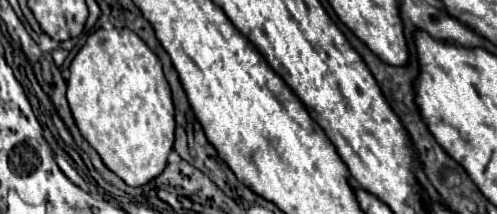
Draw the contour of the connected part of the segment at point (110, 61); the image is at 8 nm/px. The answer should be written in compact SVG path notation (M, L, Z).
M99 28L99 30L95 30L95 32L87 38L85 46L77 52L77 56L73 58L73 62L71 62L71 66L69 66L69 72L71 72L71 76L69 76L69 80L67 80L67 102L69 102L71 114L73 114L73 118L75 118L77 128L81 130L81 136L91 144L91 148L95 148L95 152L101 156L103 164L105 164L109 170L113 170L127 186L143 186L143 184L147 184L149 180L157 178L157 174L161 174L161 170L163 170L165 164L167 164L169 152L173 150L173 136L175 136L175 116L173 116L175 110L173 110L173 100L171 100L171 88L169 88L169 84L167 84L167 80L165 80L165 76L163 76L163 68L161 68L159 58L157 58L157 56L147 48L147 44L145 44L135 32L131 32L129 28L111 28L111 30Z

